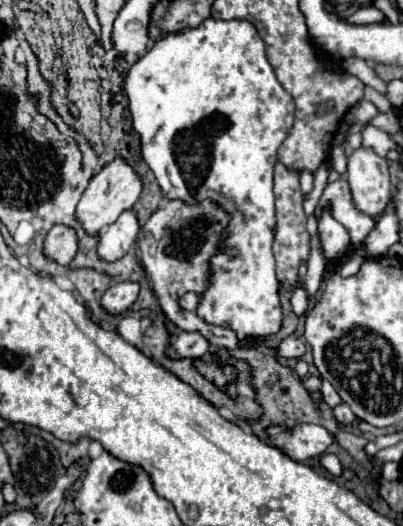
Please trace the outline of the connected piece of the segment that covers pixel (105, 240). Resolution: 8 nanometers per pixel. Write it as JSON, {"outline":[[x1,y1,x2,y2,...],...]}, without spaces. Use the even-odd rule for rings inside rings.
{"outline":[[131,208,123,212,113,224,101,230,101,240,99,240,99,256,103,260,119,260,125,256,131,248,131,244,137,238,139,232,139,222,137,222,137,212]]}

